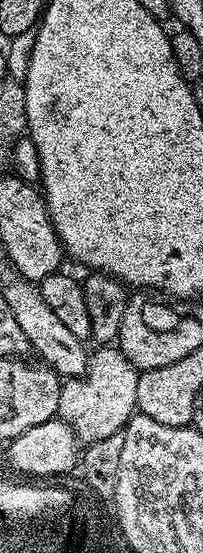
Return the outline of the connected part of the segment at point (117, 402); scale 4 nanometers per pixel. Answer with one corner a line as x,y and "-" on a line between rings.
104,344
91,351
88,372
83,378
69,378
61,385
56,409
59,421
76,434
77,443
87,444
119,434
137,413
140,374
120,349

